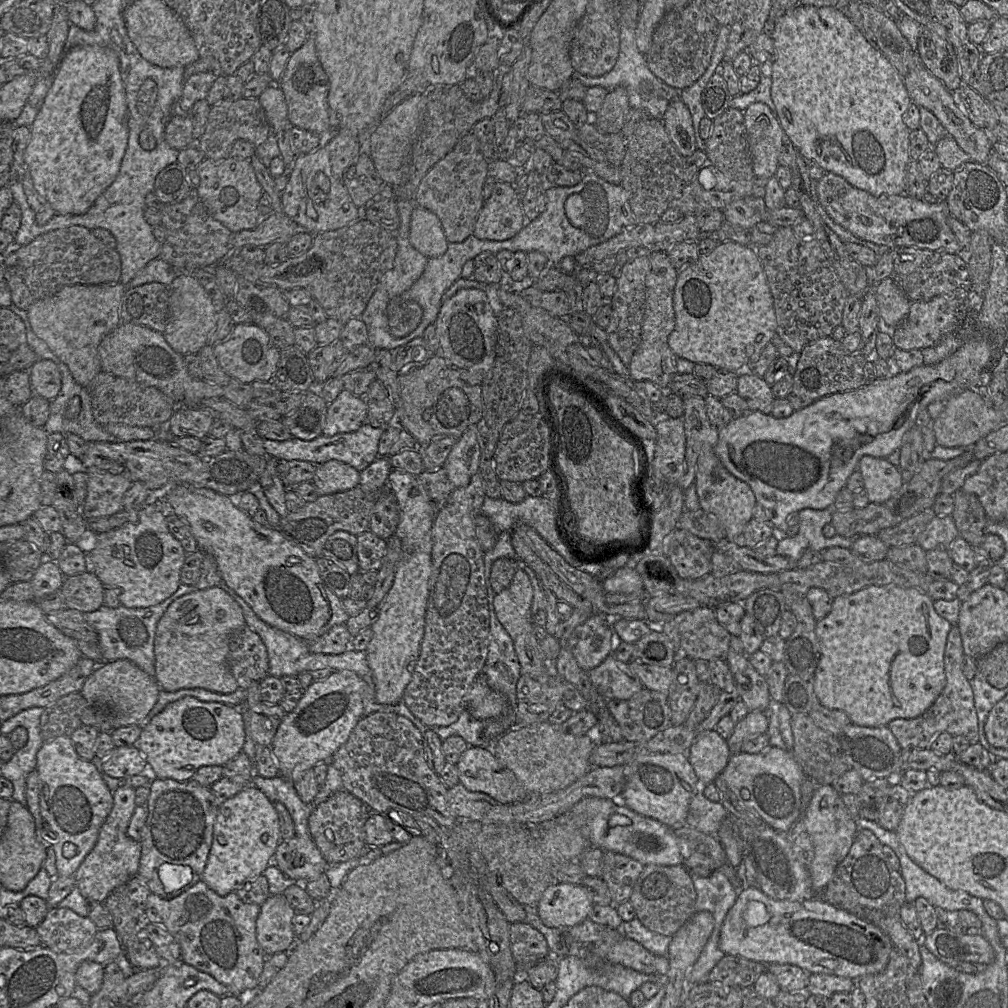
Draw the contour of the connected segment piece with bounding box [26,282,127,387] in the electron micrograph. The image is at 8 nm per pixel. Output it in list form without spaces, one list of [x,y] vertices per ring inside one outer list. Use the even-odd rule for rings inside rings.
[[[120,282],[64,286],[55,294],[36,301],[26,310],[34,334],[67,365],[74,380],[83,387],[89,387],[95,376],[102,371],[98,347],[102,339],[120,324],[120,306],[126,289]]]

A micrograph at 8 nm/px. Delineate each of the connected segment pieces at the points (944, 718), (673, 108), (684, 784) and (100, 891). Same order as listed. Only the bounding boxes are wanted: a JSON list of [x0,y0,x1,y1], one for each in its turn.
[[888,625,979,749],[663,98,697,158],[619,753,701,829],[74,786,141,903]]

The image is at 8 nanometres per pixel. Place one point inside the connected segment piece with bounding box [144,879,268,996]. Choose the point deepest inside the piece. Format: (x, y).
(217, 935)

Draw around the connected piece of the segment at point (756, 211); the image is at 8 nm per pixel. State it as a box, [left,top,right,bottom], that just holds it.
[723,196,766,230]

